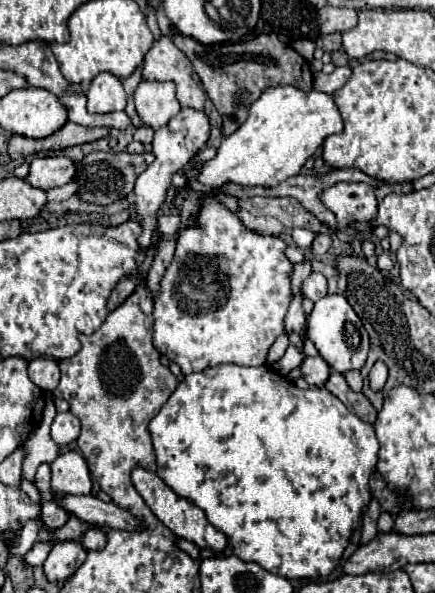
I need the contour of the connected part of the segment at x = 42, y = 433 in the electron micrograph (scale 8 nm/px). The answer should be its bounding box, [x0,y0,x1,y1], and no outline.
[23,398,59,482]

